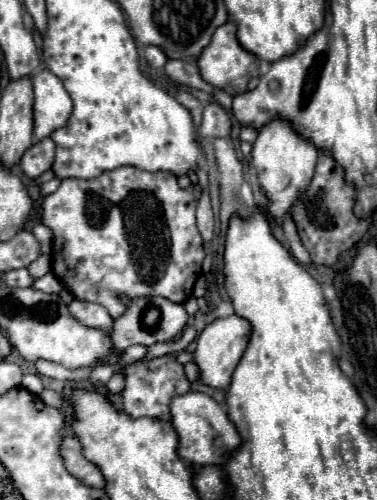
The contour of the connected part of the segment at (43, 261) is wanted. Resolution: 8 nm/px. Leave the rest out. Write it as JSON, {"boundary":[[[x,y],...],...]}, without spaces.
{"boundary":[[[40,254],[30,266],[28,266],[28,272],[34,276],[34,278],[40,278],[44,274],[48,274],[52,270],[52,264],[50,264],[50,256],[46,254]]]}

